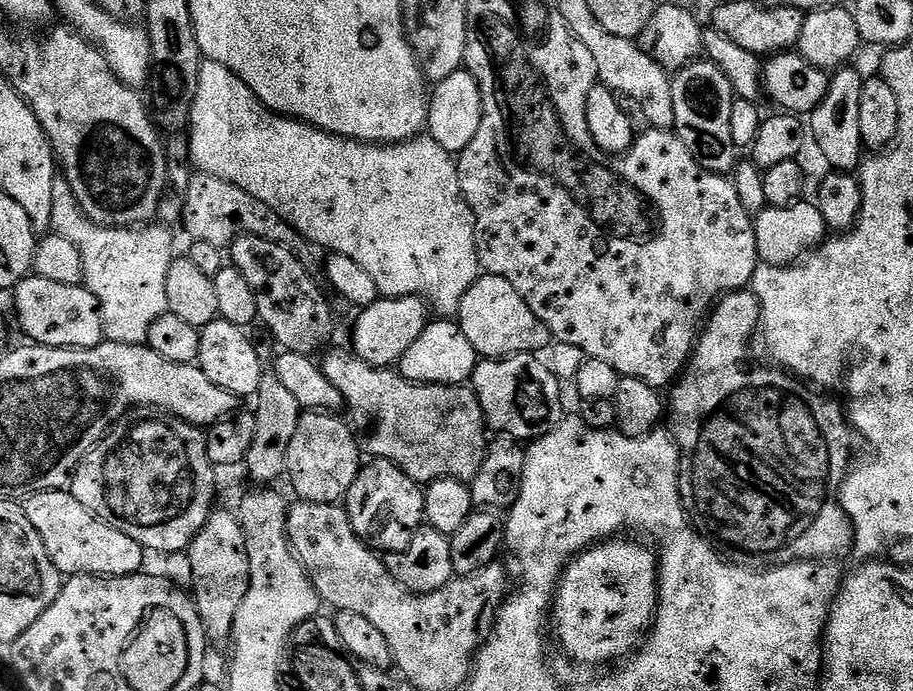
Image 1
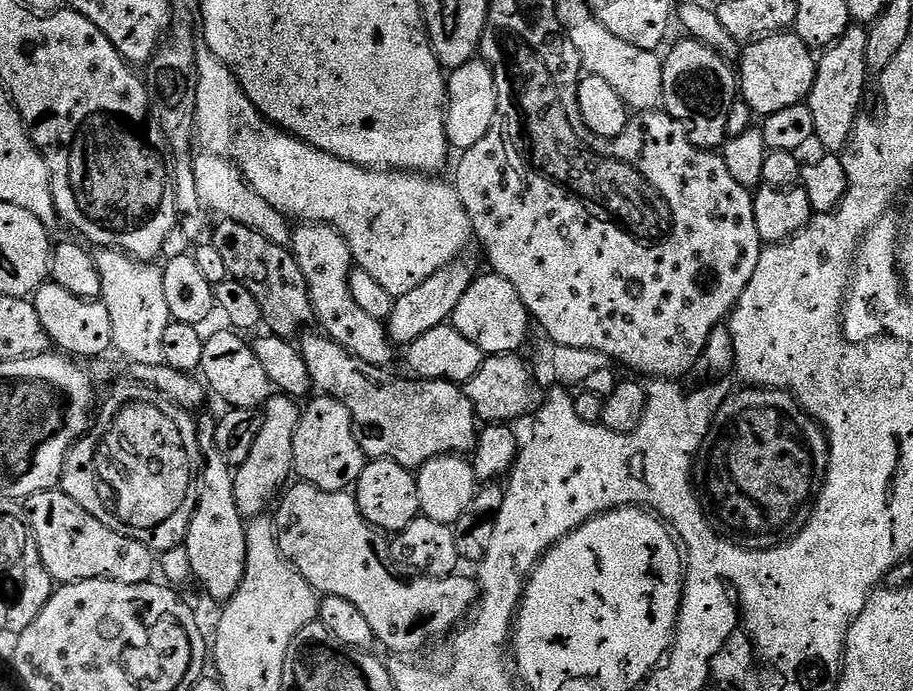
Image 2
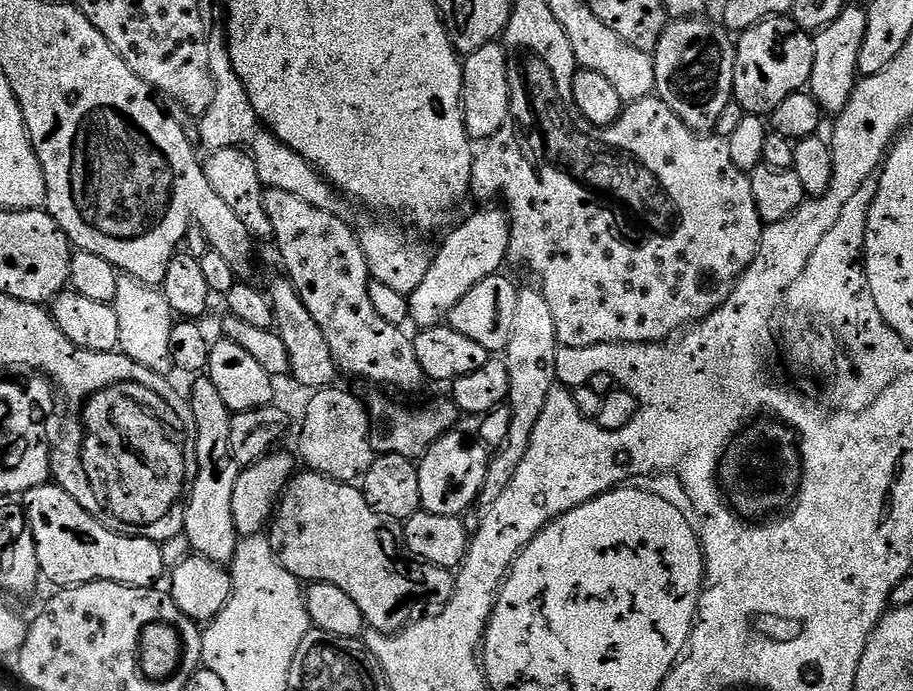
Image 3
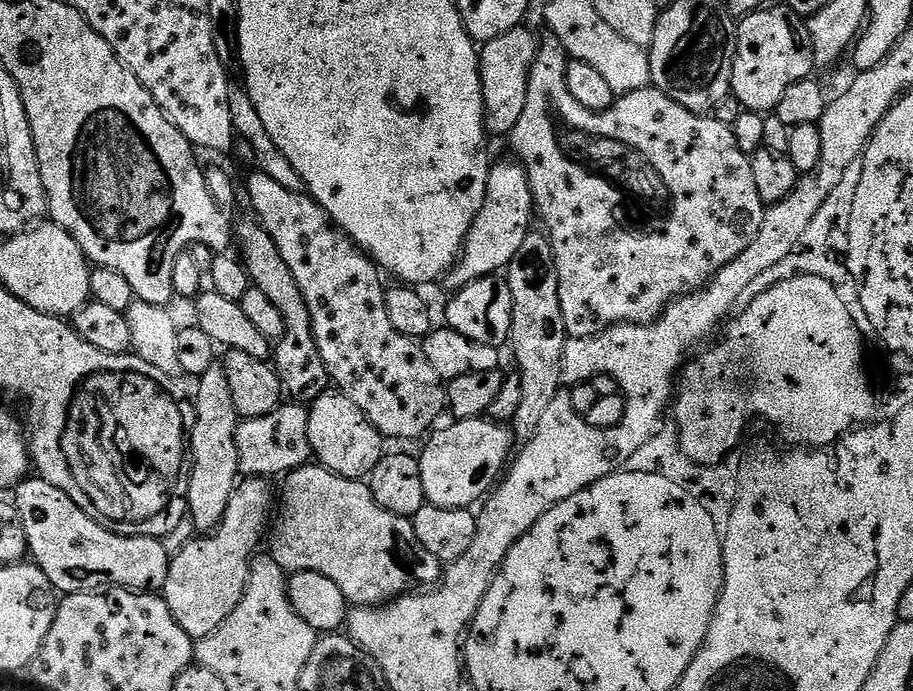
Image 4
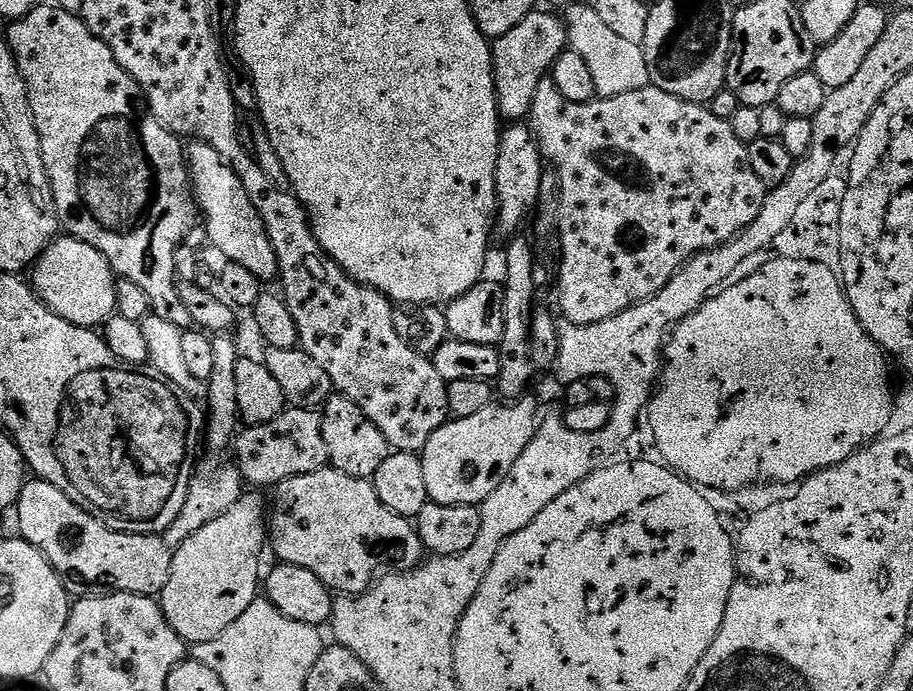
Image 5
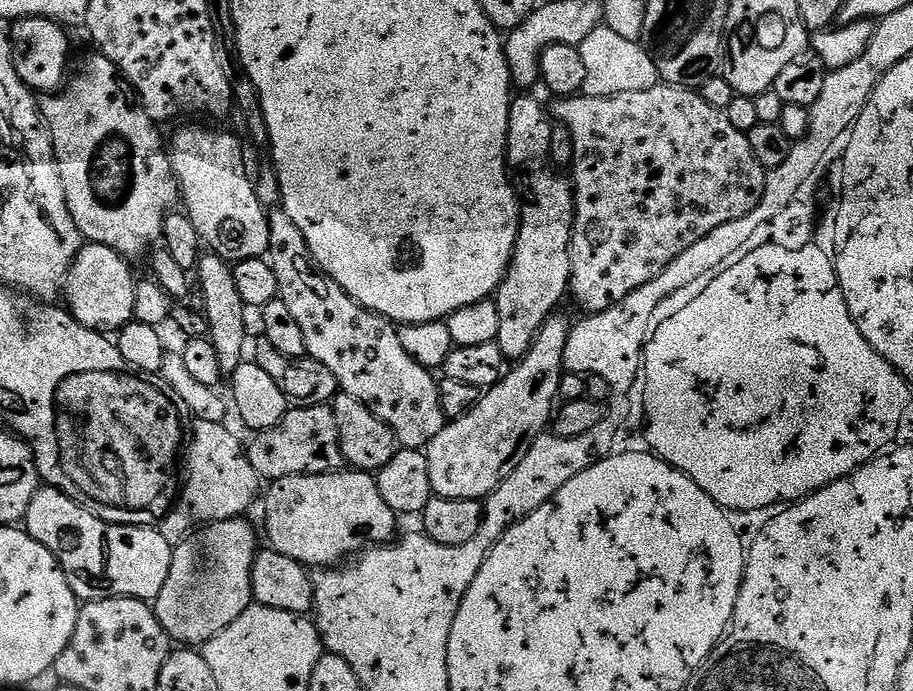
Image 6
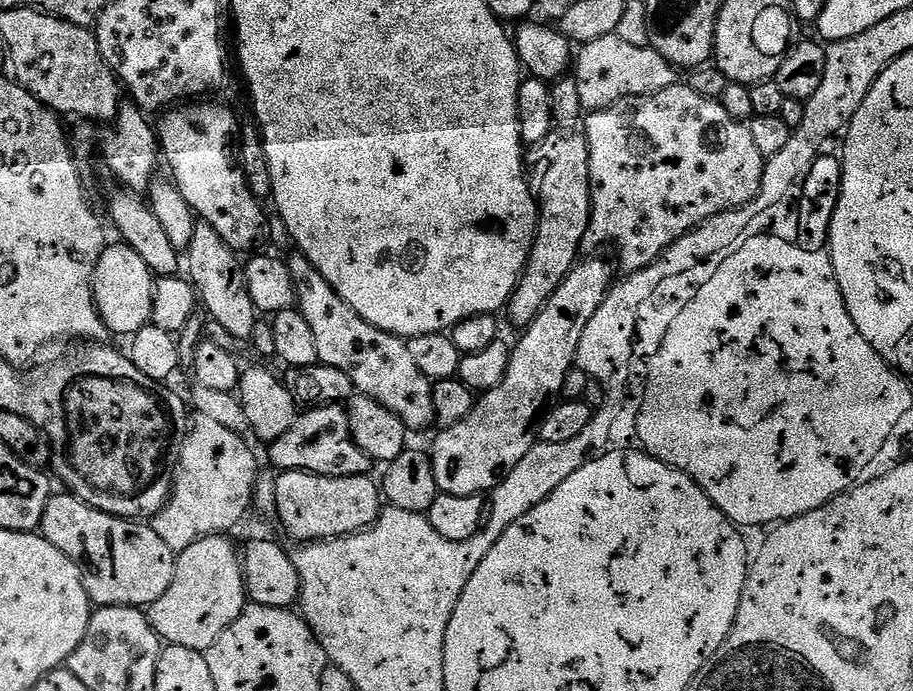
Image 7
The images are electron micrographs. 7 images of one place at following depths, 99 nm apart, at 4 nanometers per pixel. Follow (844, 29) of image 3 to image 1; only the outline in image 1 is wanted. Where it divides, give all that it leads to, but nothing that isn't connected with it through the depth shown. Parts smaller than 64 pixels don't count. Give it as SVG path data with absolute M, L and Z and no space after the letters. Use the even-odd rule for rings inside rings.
M845 66L831 73L826 98L810 114L810 134L816 139L816 151L829 165L829 169L838 172L855 173L862 163L860 151L865 151L862 130L858 130L858 106L862 103L862 76Z

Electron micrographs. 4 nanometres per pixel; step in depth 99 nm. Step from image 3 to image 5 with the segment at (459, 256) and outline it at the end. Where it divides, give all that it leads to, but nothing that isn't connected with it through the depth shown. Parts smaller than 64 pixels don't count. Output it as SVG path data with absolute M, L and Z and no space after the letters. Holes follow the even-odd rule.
M512 122L500 133L498 142L498 166L494 166L494 182L496 183L496 203L498 205L499 231L516 234L529 219L530 210L535 209L539 196L539 183L542 179L546 161L540 154L536 135L524 122Z

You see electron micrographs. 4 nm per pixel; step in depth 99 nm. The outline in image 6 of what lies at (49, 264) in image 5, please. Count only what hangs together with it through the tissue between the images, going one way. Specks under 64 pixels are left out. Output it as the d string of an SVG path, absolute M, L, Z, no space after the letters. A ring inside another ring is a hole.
M85 243L62 285L62 296L64 292L68 299L66 307L74 319L90 330L105 334L119 333L120 329L133 323L138 280L132 277L132 268L133 265L110 250L110 246Z

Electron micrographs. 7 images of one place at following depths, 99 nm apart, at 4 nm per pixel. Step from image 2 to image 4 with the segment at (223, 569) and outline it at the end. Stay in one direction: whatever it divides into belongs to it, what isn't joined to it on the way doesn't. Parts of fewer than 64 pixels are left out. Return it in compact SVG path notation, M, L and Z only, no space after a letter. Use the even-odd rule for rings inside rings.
M217 362L206 370L195 381L196 396L194 392L194 407L196 419L190 424L190 467L192 473L188 479L188 516L191 519L193 529L197 533L207 534L213 528L217 528L226 514L226 506L230 502L230 494L235 490L238 477L241 475L238 462L238 446L236 445L236 426L238 417L234 398L230 398L230 382L226 378L226 370L223 363Z

